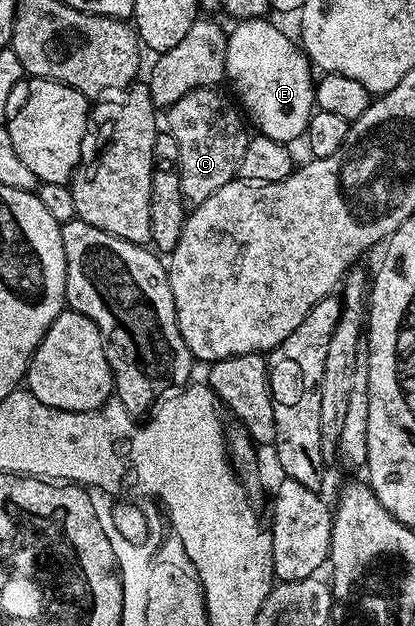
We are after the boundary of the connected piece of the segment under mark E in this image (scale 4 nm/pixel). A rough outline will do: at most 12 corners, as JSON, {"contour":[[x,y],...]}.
{"contour":[[266,17],[227,36],[225,78],[269,140],[306,135],[307,55]]}

